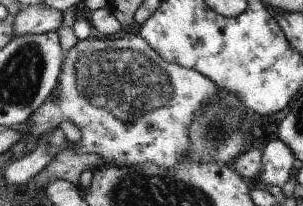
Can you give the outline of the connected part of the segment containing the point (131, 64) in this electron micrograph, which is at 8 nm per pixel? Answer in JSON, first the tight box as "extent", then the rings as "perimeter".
{"extent":[27,33,219,167],"perimeter":[[[139,33],[127,34],[125,37],[117,37],[117,39],[97,39],[88,37],[84,40],[78,40],[73,48],[65,51],[64,62],[62,63],[61,73],[59,76],[59,97],[57,101],[45,100],[40,105],[39,109],[33,113],[27,123],[27,139],[37,139],[41,134],[50,132],[52,129],[59,127],[62,121],[71,121],[79,131],[81,131],[81,139],[76,143],[73,149],[75,152],[100,155],[105,159],[106,165],[125,167],[137,164],[151,162],[161,167],[173,167],[185,156],[190,149],[190,139],[188,129],[190,123],[195,119],[195,116],[204,109],[206,104],[215,98],[219,93],[219,87],[213,83],[207,76],[204,76],[198,71],[185,68],[179,64],[172,64],[165,61],[157,52],[143,39]]]}

